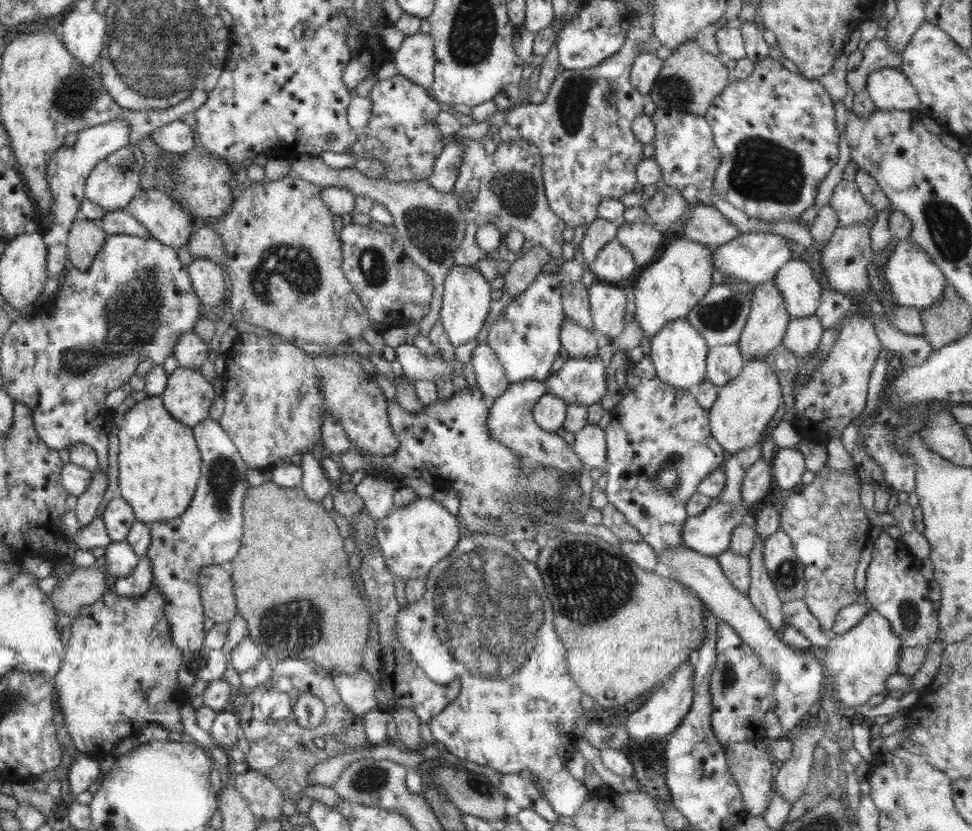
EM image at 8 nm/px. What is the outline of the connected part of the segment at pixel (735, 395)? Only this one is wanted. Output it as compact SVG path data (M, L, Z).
M765 359L747 360L736 378L717 387L717 399L708 410L709 427L714 440L724 449L726 455L734 455L740 450L756 446L782 402L781 386L774 369Z

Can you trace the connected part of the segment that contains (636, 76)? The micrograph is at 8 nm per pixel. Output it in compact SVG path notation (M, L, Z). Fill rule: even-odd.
M639 53L632 63L632 70L629 76L631 85L642 95L648 97L651 88L662 68L663 60L656 53Z

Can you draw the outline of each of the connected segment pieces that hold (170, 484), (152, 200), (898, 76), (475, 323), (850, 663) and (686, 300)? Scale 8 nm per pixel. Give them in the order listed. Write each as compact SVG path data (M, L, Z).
M161 396L145 397L130 408L124 418L123 425L118 429L120 452L118 452L119 490L117 495L126 500L133 508L135 518L144 524L178 518L188 508L202 474L201 455L193 429L170 416Z
M139 188L130 205L130 216L140 221L152 238L177 250L191 236L195 226L190 216L166 194Z
M881 68L867 78L867 93L879 110L912 111L921 107L916 89L902 71Z
M454 263L444 281L442 310L439 319L452 346L462 346L476 339L491 310L493 301L490 293L492 290L490 281L486 280L476 267Z
M870 609L865 617L844 634L834 636L826 648L826 668L832 694L838 706L854 710L859 704L866 704L874 695L887 694L885 681L898 674L901 640L891 630L891 624L879 612Z
M680 238L666 246L659 260L637 274L630 296L632 311L644 335L651 338L666 323L685 319L690 310L702 301L712 286L711 274L717 269L713 265L714 249Z

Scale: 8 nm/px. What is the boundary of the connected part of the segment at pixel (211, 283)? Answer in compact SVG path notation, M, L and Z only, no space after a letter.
M194 258L187 267L191 283L202 305L210 310L226 302L228 291L223 269L207 258Z

